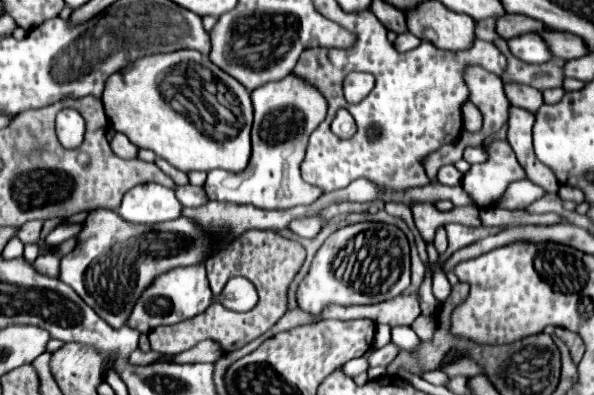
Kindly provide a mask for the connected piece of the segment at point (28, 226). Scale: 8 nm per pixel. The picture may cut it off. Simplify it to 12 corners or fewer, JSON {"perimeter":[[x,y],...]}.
{"perimeter":[[29,221],[17,237],[24,244],[52,248],[40,238],[42,221]]}

